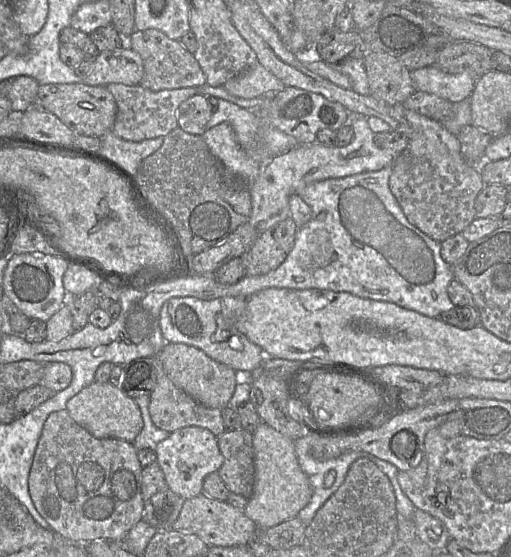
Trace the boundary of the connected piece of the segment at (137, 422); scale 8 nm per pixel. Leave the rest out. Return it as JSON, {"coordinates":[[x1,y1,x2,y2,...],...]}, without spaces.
{"coordinates":[[92,382,83,388,68,400,66,410,78,425,100,439,116,438,132,443,143,427,141,410,134,399,108,382]]}

